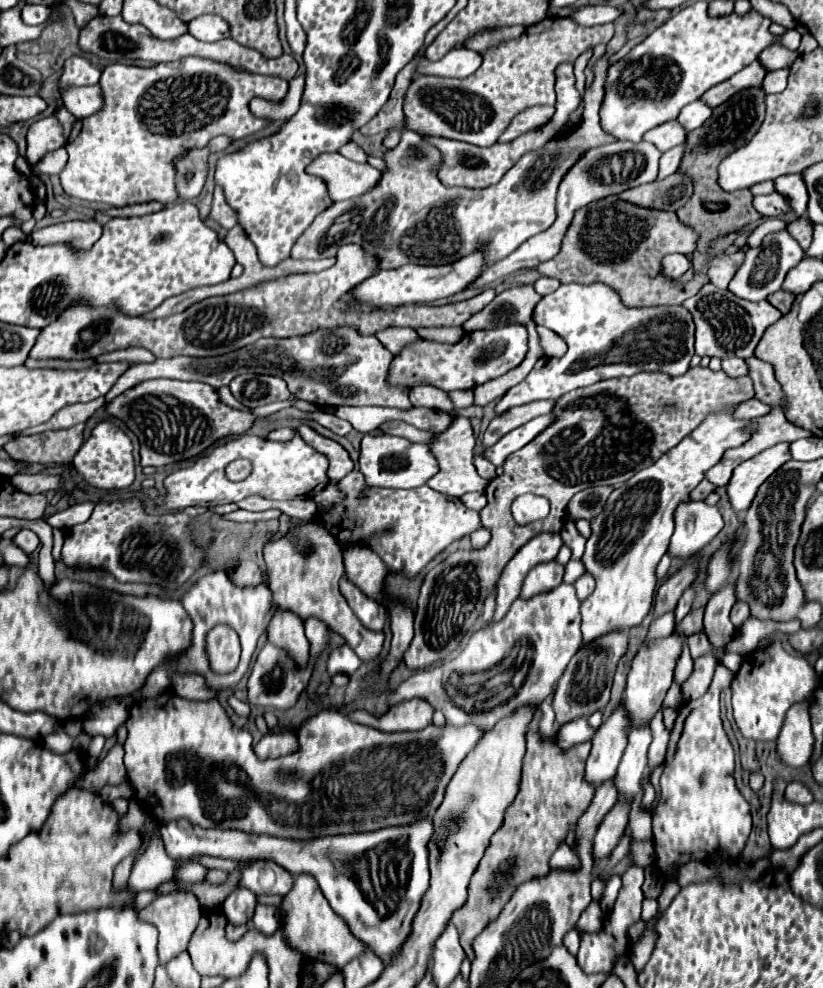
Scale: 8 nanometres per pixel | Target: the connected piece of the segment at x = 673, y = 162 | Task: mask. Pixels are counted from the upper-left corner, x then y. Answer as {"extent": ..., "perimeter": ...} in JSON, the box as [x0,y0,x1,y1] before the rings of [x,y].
{"extent":[658,144,684,178],"perimeter":[[[680,144],[680,146],[674,146],[672,150],[666,150],[664,154],[662,154],[662,158],[660,158],[660,172],[658,172],[658,178],[666,178],[668,174],[672,174],[672,172],[676,172],[678,170],[678,166],[680,166],[680,160],[682,160],[682,156],[684,156],[684,144]]]}

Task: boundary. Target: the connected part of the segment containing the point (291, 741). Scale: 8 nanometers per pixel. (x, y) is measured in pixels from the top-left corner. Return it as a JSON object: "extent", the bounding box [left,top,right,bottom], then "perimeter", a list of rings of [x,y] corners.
{"extent":[254,730,300,760],"perimeter":[[[274,730],[274,734],[262,736],[262,740],[254,746],[254,752],[260,760],[268,760],[292,754],[292,750],[296,752],[298,748],[300,746],[294,730]]]}

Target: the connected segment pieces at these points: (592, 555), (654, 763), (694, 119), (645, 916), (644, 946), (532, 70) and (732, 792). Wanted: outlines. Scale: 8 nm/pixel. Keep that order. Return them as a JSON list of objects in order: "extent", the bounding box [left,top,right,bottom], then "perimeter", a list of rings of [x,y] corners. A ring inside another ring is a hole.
[{"extent":[580,404,752,644],"perimeter":[[[738,404],[708,414],[676,448],[640,470],[622,488],[616,488],[608,498],[608,506],[592,520],[592,536],[586,542],[582,562],[586,572],[594,576],[596,588],[580,604],[582,644],[610,632],[630,630],[646,618],[656,590],[654,570],[668,550],[676,506],[690,498],[690,490],[700,484],[706,470],[720,462],[726,450],[744,444],[752,434],[752,420],[734,418],[736,408]],[[626,540],[632,540],[628,550]]]},{"extent":[648,708,669,772],"perimeter":[[[662,708],[650,722],[653,740],[648,748],[648,768],[652,772],[664,759],[669,742],[669,732],[663,723]]]},{"extent":[678,100,712,132],"perimeter":[[[696,100],[696,102],[688,104],[688,106],[684,106],[684,110],[678,116],[678,122],[690,132],[690,130],[700,128],[710,118],[710,114],[712,114],[712,108],[706,102]]]},{"extent":[642,900,658,922],"perimeter":[[[644,900],[644,906],[642,906],[642,920],[644,922],[650,922],[658,916],[658,902],[656,900]]]},{"extent":[632,930,654,972],"perimeter":[[[648,930],[648,934],[642,938],[642,942],[638,942],[634,948],[632,948],[632,964],[638,972],[642,972],[642,968],[646,966],[648,958],[650,958],[650,952],[652,952],[652,946],[654,946],[654,930]]]},{"extent":[404,18,614,146],"perimeter":[[[544,18],[528,26],[518,38],[480,52],[480,68],[464,80],[414,76],[404,96],[404,124],[408,130],[422,136],[492,146],[518,112],[536,104],[554,106],[554,70],[558,64],[574,62],[584,50],[600,42],[608,44],[612,34],[614,24],[588,28],[576,24],[572,18]]]},{"extent":[652,666,752,870],"perimeter":[[[720,666],[714,672],[714,680],[708,688],[708,692],[700,700],[690,700],[684,704],[684,708],[690,708],[682,736],[676,746],[676,756],[668,760],[664,774],[660,778],[660,802],[652,812],[652,830],[654,830],[654,846],[656,846],[656,858],[658,858],[658,868],[660,870],[670,870],[678,868],[682,864],[682,856],[692,854],[694,860],[698,858],[708,858],[714,854],[718,848],[726,848],[732,858],[736,858],[748,840],[750,828],[752,828],[752,816],[750,816],[750,804],[744,800],[744,796],[738,792],[736,782],[732,778],[734,774],[734,750],[732,744],[722,728],[720,720],[720,692],[730,686],[734,674]]]}]

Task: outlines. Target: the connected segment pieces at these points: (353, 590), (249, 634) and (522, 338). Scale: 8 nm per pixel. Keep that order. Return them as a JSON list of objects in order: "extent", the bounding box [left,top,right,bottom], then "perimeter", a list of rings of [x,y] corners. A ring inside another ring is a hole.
[{"extent":[340,578,386,632],"perimeter":[[[346,578],[340,580],[340,594],[348,600],[348,606],[352,608],[352,612],[358,616],[358,620],[374,632],[382,632],[384,624],[386,624],[386,611],[376,601],[368,598],[362,591],[358,590],[352,582],[348,582]]]},{"extent":[170,570,274,690],"perimeter":[[[220,570],[220,572],[212,572],[204,578],[200,578],[200,582],[196,582],[190,592],[184,594],[182,598],[184,602],[184,610],[190,614],[192,622],[194,622],[194,640],[192,640],[192,648],[188,648],[188,654],[182,654],[180,658],[176,658],[170,668],[178,668],[178,670],[196,670],[200,674],[204,674],[204,678],[210,676],[208,686],[212,686],[214,690],[220,690],[224,686],[236,686],[240,682],[240,678],[246,674],[250,658],[256,650],[256,642],[260,638],[260,634],[266,630],[268,622],[274,616],[274,608],[272,608],[272,592],[260,584],[256,588],[236,588],[232,586],[232,582],[228,582],[228,576]],[[216,624],[228,624],[232,626],[240,640],[242,640],[242,656],[240,656],[240,664],[234,672],[228,674],[214,674],[208,672],[208,660],[206,660],[206,634],[216,626]]]},{"extent":[388,324,528,390],"perimeter":[[[506,324],[494,330],[476,330],[462,336],[456,344],[440,344],[418,338],[416,342],[406,344],[400,354],[394,356],[388,382],[392,386],[436,386],[440,390],[470,390],[478,384],[484,384],[500,374],[506,374],[510,368],[516,368],[528,352],[528,332],[522,324]]]}]

